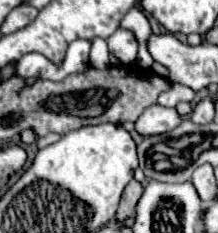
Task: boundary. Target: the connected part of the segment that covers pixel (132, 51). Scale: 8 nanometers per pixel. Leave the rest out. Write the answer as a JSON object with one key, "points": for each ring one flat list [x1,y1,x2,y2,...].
{"points":[[118,28,108,38,108,48,126,66,130,66,138,56,138,40,130,30,124,30,124,28]]}

